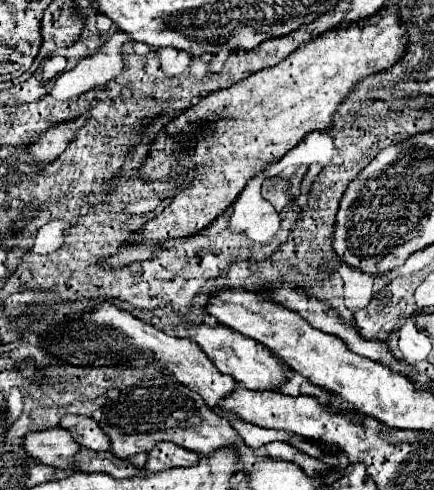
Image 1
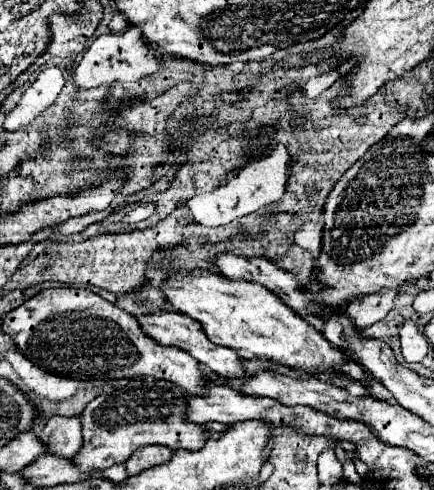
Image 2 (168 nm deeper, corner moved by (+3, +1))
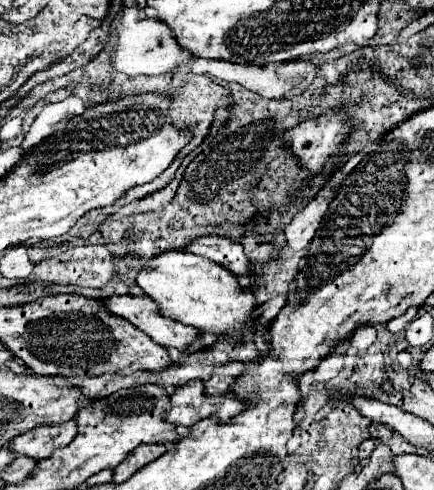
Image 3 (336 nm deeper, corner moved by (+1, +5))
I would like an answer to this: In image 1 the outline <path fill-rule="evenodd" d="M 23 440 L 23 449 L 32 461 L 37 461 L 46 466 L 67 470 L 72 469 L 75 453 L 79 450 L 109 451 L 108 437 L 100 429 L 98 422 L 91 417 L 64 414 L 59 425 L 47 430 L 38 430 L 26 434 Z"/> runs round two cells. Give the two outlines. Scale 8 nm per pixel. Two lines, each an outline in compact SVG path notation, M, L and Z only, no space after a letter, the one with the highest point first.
M64 414L58 426L68 430L81 449L96 452L110 449L108 437L100 429L98 422L91 417Z
M58 425L28 433L24 439L22 447L32 461L63 470L72 469L75 453L82 450L71 433Z

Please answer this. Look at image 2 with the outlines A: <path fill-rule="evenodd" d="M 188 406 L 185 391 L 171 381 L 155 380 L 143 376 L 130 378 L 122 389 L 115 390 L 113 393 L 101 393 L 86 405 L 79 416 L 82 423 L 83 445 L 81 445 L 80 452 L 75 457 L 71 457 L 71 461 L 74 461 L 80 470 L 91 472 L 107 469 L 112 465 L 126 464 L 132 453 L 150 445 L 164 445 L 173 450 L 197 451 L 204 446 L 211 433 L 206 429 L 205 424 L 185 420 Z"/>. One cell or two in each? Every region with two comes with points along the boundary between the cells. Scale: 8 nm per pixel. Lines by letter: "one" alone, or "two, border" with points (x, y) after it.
A: one

